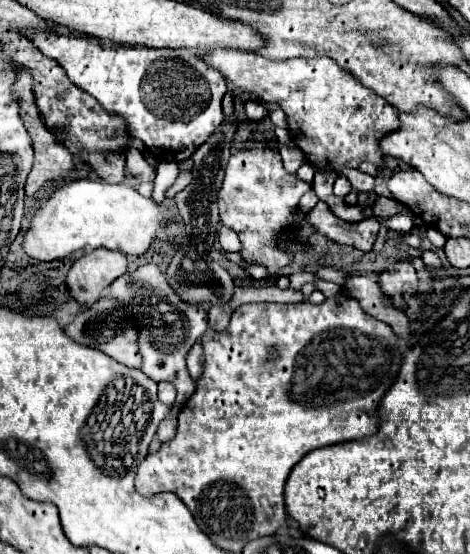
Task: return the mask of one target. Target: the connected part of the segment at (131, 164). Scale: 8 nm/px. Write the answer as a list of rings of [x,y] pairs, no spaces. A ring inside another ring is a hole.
[[[134,148],[126,152],[125,170],[128,174],[140,178],[142,182],[144,182],[144,180],[154,180],[154,174],[156,174],[156,170],[150,168],[150,166],[146,164],[143,155]]]

